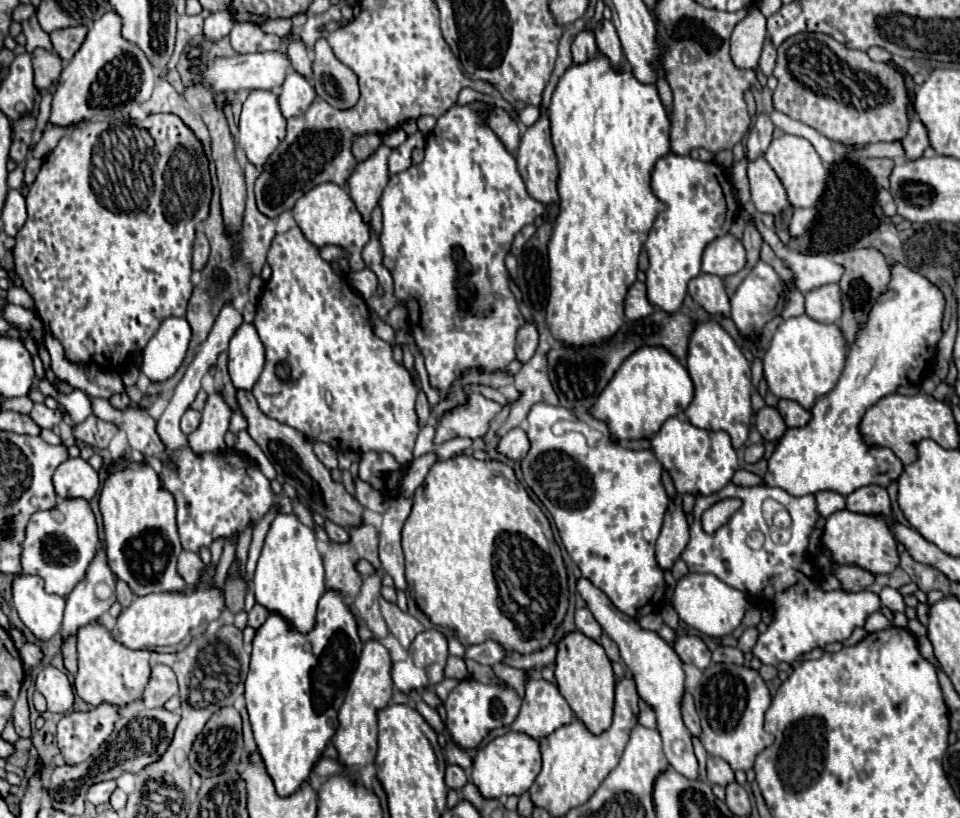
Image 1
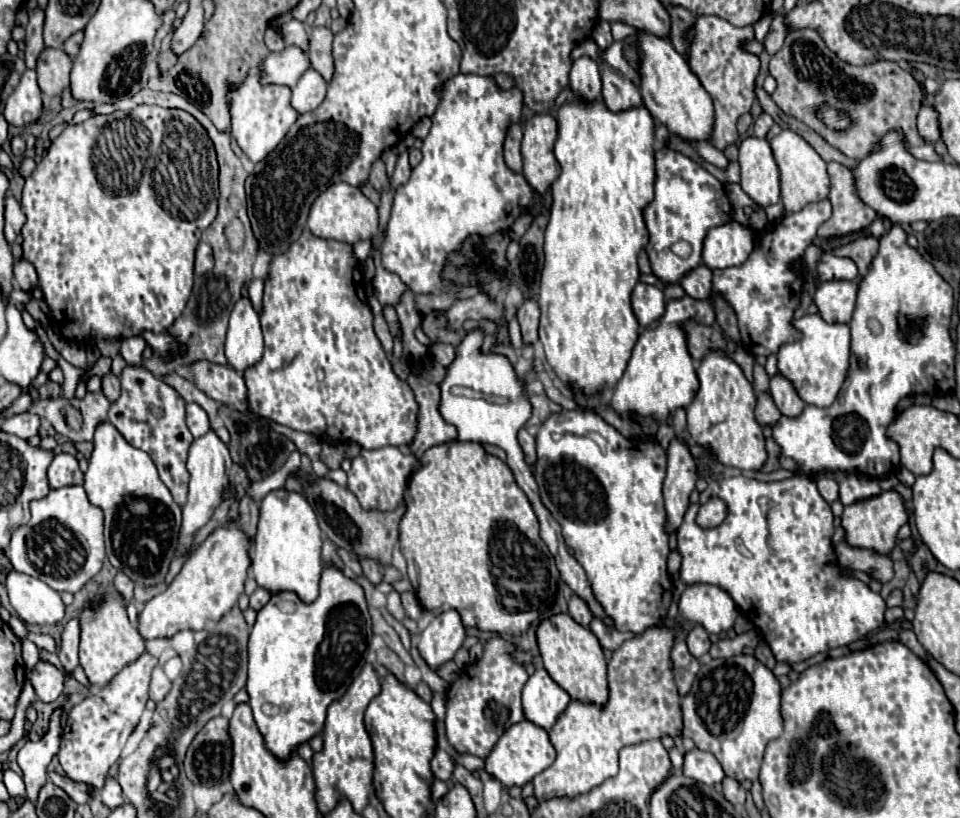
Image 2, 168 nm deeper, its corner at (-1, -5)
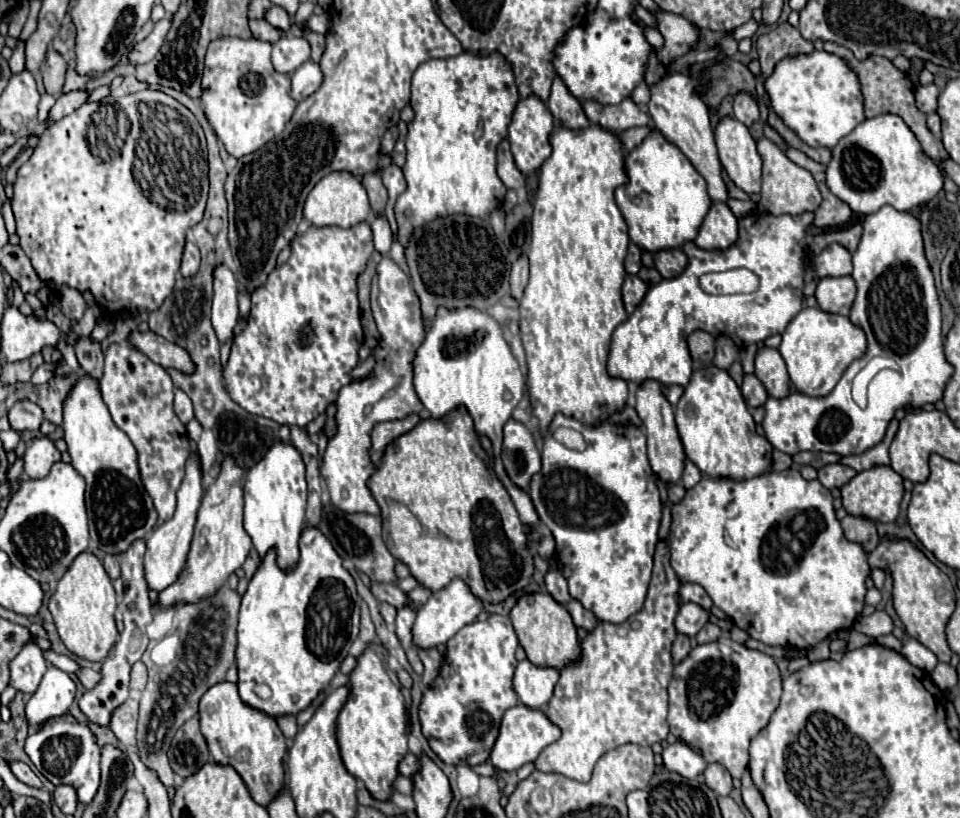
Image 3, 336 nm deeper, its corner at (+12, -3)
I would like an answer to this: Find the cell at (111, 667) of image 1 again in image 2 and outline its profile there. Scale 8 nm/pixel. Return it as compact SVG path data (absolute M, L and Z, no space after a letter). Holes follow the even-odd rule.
M102 591L98 597L98 605L86 603L78 619L80 619L80 665L84 667L88 679L98 687L110 683L110 679L124 665L138 659L146 649L138 629L128 621L126 603L120 593L112 595L108 591Z

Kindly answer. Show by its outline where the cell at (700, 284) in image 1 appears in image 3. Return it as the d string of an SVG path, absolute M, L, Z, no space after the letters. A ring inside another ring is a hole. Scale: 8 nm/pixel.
M681 249L673 251L659 251L655 253L655 267L665 279L679 277L687 267L687 255Z

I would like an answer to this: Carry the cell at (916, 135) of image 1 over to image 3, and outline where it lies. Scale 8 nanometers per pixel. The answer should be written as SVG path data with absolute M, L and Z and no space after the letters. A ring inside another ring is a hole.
M931 83L927 87L917 87L915 89L915 105L921 113L925 115L931 115L935 109L937 109L937 95L939 95L939 89Z

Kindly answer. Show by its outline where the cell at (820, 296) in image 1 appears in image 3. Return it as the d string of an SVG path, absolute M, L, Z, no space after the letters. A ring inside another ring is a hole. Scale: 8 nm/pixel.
M825 277L819 281L815 291L817 305L825 313L849 315L855 299L855 283L851 277Z

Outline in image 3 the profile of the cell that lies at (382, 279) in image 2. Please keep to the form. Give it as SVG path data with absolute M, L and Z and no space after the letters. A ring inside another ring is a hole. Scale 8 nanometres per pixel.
M383 257L377 265L377 287L379 297L373 305L373 317L381 333L381 341L375 349L375 369L371 377L343 387L337 397L337 435L329 439L323 457L321 473L329 485L331 503L349 513L371 513L379 515L379 505L367 487L369 477L375 473L369 449L369 433L379 421L405 419L411 413L423 413L423 405L413 389L413 359L419 345L425 339L425 321L421 317L419 299L413 293L409 277L389 259Z

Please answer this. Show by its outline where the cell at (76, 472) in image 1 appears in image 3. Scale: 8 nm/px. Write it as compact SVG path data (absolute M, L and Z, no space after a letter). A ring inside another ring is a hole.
M37 437L27 445L25 451L25 473L31 479L43 479L49 475L51 467L61 461L61 453L47 437Z

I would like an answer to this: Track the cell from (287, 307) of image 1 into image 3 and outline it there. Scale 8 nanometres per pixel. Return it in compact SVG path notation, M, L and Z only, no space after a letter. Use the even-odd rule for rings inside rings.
M359 223L351 229L309 227L305 233L293 237L291 257L267 277L265 285L253 291L247 325L233 337L231 357L223 371L223 379L229 397L237 405L251 415L277 421L279 425L305 427L337 401L341 387L359 381L351 377L351 371L361 363L359 345L363 341L357 275L365 269L371 253L373 243L367 223Z

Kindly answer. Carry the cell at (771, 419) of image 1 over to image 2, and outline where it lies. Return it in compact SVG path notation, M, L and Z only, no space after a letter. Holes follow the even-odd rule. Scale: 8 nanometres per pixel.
M760 393L758 395L758 405L756 405L756 419L760 425L776 425L782 413L774 405L770 393Z

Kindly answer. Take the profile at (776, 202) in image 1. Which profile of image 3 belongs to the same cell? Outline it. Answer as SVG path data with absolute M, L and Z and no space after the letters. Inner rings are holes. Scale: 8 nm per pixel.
M719 119L715 143L719 149L719 161L725 167L729 179L749 195L759 193L763 161L749 129L737 119Z

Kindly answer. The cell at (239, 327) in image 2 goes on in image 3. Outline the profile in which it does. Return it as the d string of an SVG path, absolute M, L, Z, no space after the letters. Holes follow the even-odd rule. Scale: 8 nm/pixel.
M227 265L215 269L215 297L213 297L213 329L219 343L227 343L235 335L239 323L239 303L237 303L237 281Z

